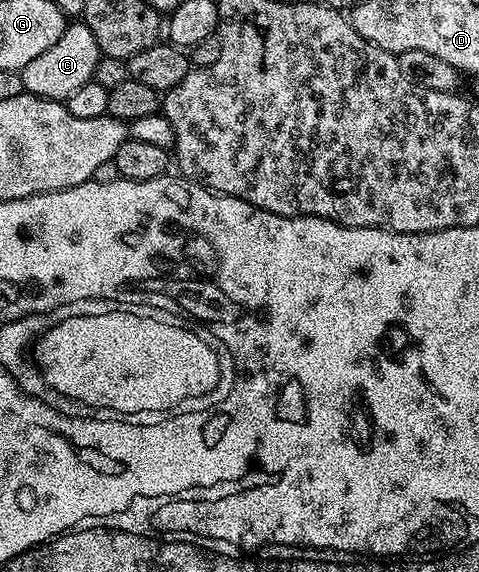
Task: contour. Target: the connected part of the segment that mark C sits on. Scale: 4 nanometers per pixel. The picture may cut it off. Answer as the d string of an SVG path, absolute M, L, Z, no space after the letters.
M72 21L65 26L62 37L46 49L39 57L34 57L30 65L21 69L22 85L25 92L43 99L66 101L70 93L82 89L82 85L93 82L96 77L96 66L101 58L98 41L94 41L94 33L83 21Z

